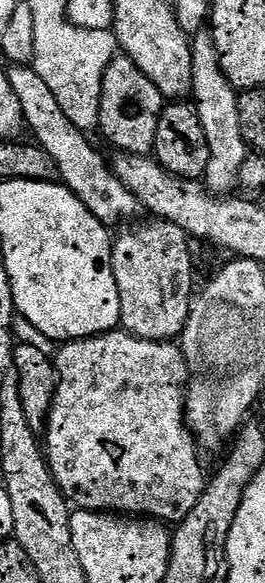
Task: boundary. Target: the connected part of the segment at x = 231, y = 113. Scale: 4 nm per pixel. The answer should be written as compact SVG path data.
M204 30L196 32L190 37L191 53L193 54L193 90L191 96L197 114L201 118L201 126L205 126L205 136L209 142L209 166L205 183L212 192L216 194L231 194L236 187L240 187L241 181L239 175L241 170L247 167L249 159L249 145L242 134L241 114L238 113L238 102L240 93L231 85L225 70L221 68L219 61L219 51L215 45L215 39L211 36L210 31Z

